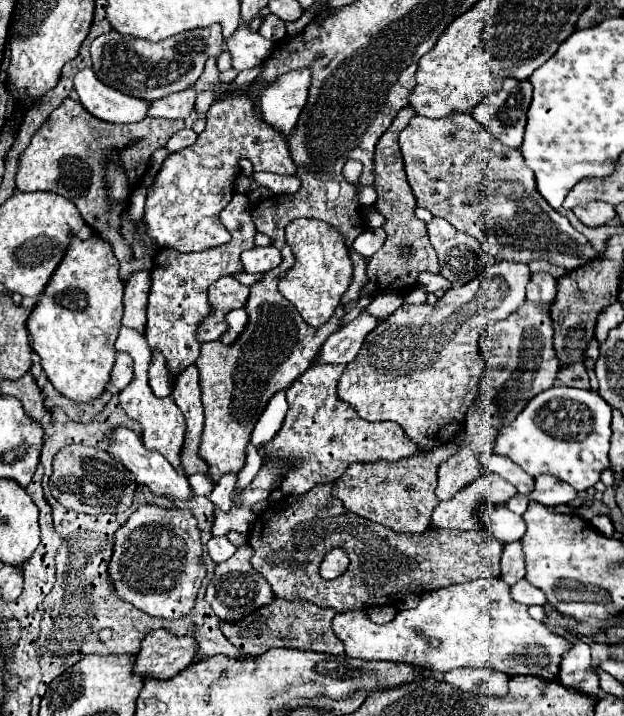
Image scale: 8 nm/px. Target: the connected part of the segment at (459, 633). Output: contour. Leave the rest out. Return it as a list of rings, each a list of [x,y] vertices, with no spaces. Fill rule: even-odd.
[[[475,579],[469,583],[449,585],[431,593],[423,593],[417,607],[399,611],[395,619],[385,625],[375,625],[373,621],[369,621],[365,611],[339,613],[333,621],[333,631],[341,637],[345,655],[349,657],[405,661],[423,665],[433,673],[451,671],[455,667],[491,667],[497,671],[517,671],[515,675],[539,675],[555,679],[561,655],[569,649],[569,643],[563,637],[549,633],[541,621],[535,621],[529,615],[525,605],[511,599],[509,585],[501,579]],[[431,639],[437,639],[439,645],[431,645]]]

